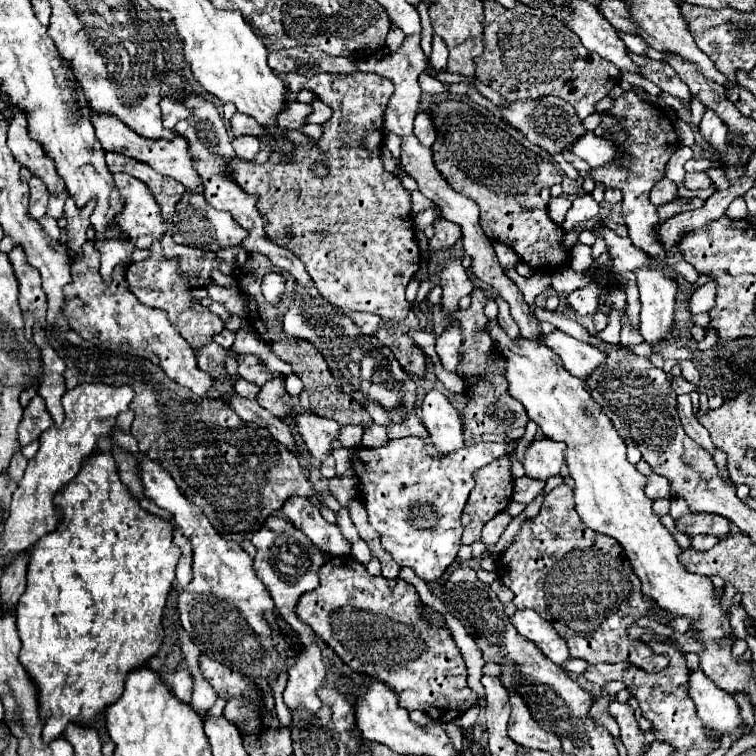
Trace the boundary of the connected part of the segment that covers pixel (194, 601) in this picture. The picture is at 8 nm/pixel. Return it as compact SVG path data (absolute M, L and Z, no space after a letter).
M144 456L144 460L140 462L140 468L142 468L140 476L142 476L142 482L144 482L146 498L150 498L160 508L166 508L168 512L172 512L178 526L184 530L184 536L192 542L194 578L186 588L182 588L182 592L178 596L178 612L180 612L182 628L190 634L192 642L200 648L202 654L222 662L224 666L228 666L232 670L238 670L240 674L244 674L248 678L258 678L258 680L276 678L278 676L276 674L278 664L286 668L288 662L292 662L292 656L290 656L290 660L282 660L282 658L278 658L278 652L274 650L274 644L270 640L270 626L264 620L264 612L274 610L274 600L270 598L270 592L262 584L262 580L258 580L258 576L254 572L254 566L252 566L252 558L240 548L238 542L230 542L230 540L222 538L212 528L208 518L198 510L198 506L194 506L190 500L184 498L184 494L178 490L176 482L170 478L170 474L166 474L166 470L162 470L162 466L158 466L158 462Z

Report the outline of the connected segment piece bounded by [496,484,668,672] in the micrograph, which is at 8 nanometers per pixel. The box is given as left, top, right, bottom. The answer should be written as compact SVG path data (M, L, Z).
M562 484L546 494L540 514L522 524L514 536L514 542L498 556L496 564L500 580L514 592L514 604L518 608L530 608L546 618L546 622L550 622L554 630L558 630L558 634L566 640L572 658L582 658L590 664L630 662L644 672L660 672L668 664L668 658L654 654L642 640L632 640L628 636L626 628L630 624L634 624L638 618L644 618L646 612L656 610L650 606L650 602L646 602L646 598L642 598L638 578L634 578L634 570L630 570L630 562L626 562L622 546L618 546L614 538L594 534L594 530L582 526L582 520L574 510L574 496L570 486Z

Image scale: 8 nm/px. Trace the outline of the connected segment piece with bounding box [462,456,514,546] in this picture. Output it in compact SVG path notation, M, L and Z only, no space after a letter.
M506 456L502 458L496 458L494 462L478 468L474 472L474 480L476 480L476 486L472 488L470 496L468 496L468 502L464 506L464 514L462 514L462 524L464 524L464 534L462 534L462 544L474 544L476 540L480 540L482 536L482 528L484 524L494 518L496 514L504 512L512 500L512 486L514 486L514 478L512 478L512 472L510 472L510 460Z

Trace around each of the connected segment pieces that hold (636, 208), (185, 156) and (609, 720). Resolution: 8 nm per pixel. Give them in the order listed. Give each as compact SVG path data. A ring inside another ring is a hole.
M624 92L620 98L614 100L612 108L606 110L606 114L618 118L618 124L628 134L624 144L618 144L618 142L614 142L614 144L630 156L630 166L626 168L618 162L610 162L606 166L592 168L588 176L596 184L622 190L622 194L624 194L622 218L624 218L624 224L628 228L628 238L644 254L662 262L662 260L666 260L666 252L662 250L658 232L654 230L660 220L658 220L658 212L656 212L658 208L654 208L654 204L650 202L650 190L654 188L656 182L660 182L664 178L666 162L670 160L672 152L678 148L678 134L676 134L672 122L668 120L668 116L658 106L642 100L636 92Z
M92 114L92 122L94 122L94 130L96 130L96 138L100 140L102 148L106 152L118 152L124 154L128 158L134 158L138 162L144 162L148 166L152 166L156 172L176 178L180 184L184 184L188 190L198 188L202 184L202 180L198 178L198 174L194 174L194 162L190 162L190 154L188 154L188 142L182 138L174 138L174 140L146 140L142 136L138 136L134 130L130 130L122 120L118 120L116 116L110 114Z
M600 696L600 698L594 702L592 716L594 716L594 720L596 720L598 724L606 726L606 730L610 730L610 734L612 734L614 738L620 738L620 726L618 726L618 722L610 716L610 712L608 712L608 704L610 704L608 696Z

